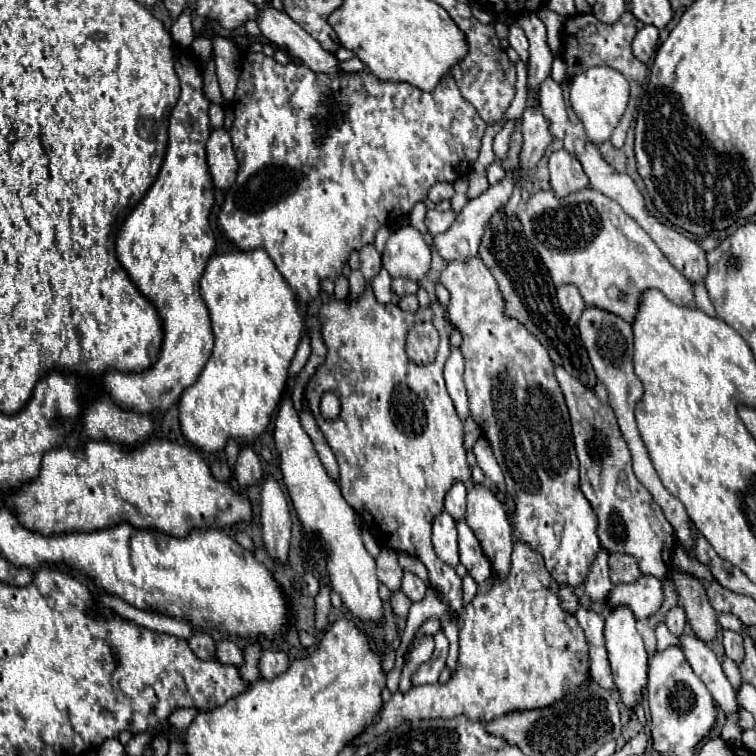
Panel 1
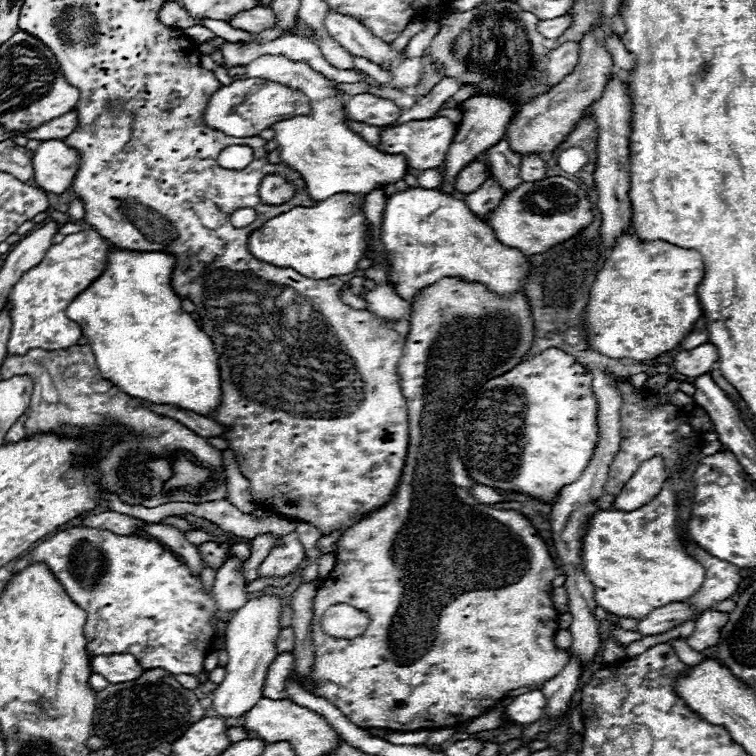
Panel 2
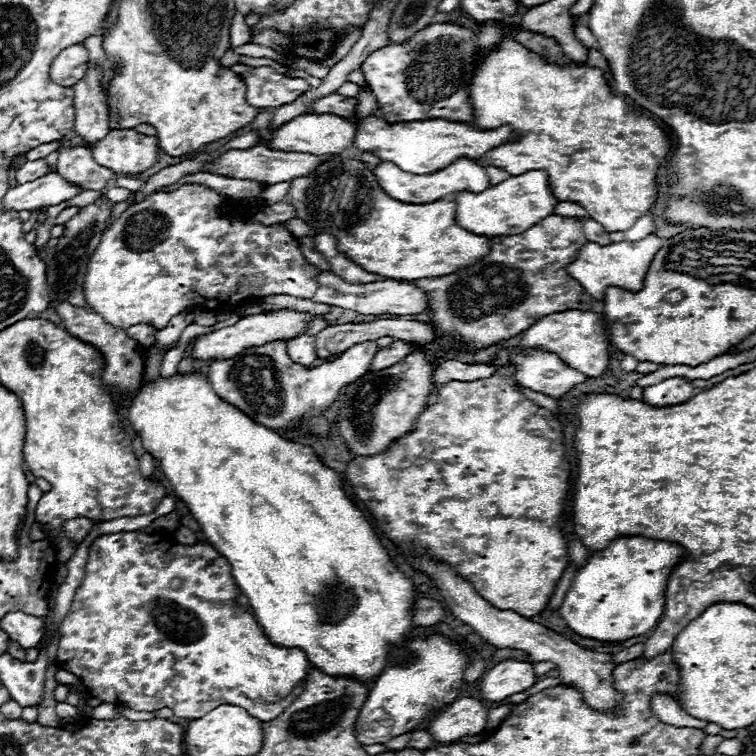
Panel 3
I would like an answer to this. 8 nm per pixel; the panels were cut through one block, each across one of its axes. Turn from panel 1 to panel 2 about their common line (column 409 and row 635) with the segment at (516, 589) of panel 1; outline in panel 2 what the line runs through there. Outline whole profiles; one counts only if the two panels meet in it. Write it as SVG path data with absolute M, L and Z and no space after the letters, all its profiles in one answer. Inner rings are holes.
M716 610L704 612L696 620L696 630L688 638L688 646L694 648L696 652L702 652L704 648L716 646L720 642L720 630L724 628L726 622L728 622L728 614L726 612L716 612Z

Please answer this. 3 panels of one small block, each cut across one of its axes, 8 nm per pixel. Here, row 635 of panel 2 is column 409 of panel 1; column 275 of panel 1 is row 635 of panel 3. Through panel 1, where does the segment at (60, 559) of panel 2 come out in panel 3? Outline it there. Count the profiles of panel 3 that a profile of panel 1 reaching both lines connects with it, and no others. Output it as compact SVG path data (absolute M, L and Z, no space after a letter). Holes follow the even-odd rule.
M118 532L118 534L108 534L108 536L100 536L92 548L90 548L90 556L88 556L88 564L86 564L86 576L84 582L80 584L80 588L74 594L70 612L66 614L62 626L60 626L60 640L58 640L58 654L56 660L60 664L62 670L68 670L72 674L76 674L90 690L92 696L100 698L102 702L110 702L110 704L122 704L122 706L130 706L134 710L158 710L158 708L170 708L176 716L180 718L200 718L206 712L210 712L216 706L222 704L230 704L230 706L240 706L242 710L246 710L250 716L268 722L274 720L280 712L286 710L286 706L282 706L284 702L292 702L298 698L296 694L296 686L300 682L304 682L304 678L308 676L310 670L310 662L306 660L306 654L298 648L280 648L274 646L266 640L266 636L262 634L262 628L256 624L254 616L244 612L238 604L236 604L236 592L238 586L232 580L230 574L230 564L210 546L210 544L202 544L198 542L192 548L180 546L180 544L168 544L164 546L164 536L160 534L144 534L144 532ZM178 576L184 580L184 588L182 590L170 590L168 584L170 580Z

